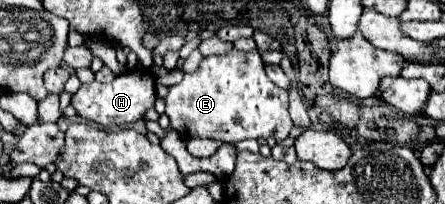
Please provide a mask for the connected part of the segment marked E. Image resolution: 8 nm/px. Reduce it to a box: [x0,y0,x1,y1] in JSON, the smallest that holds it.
[166,50,294,142]

